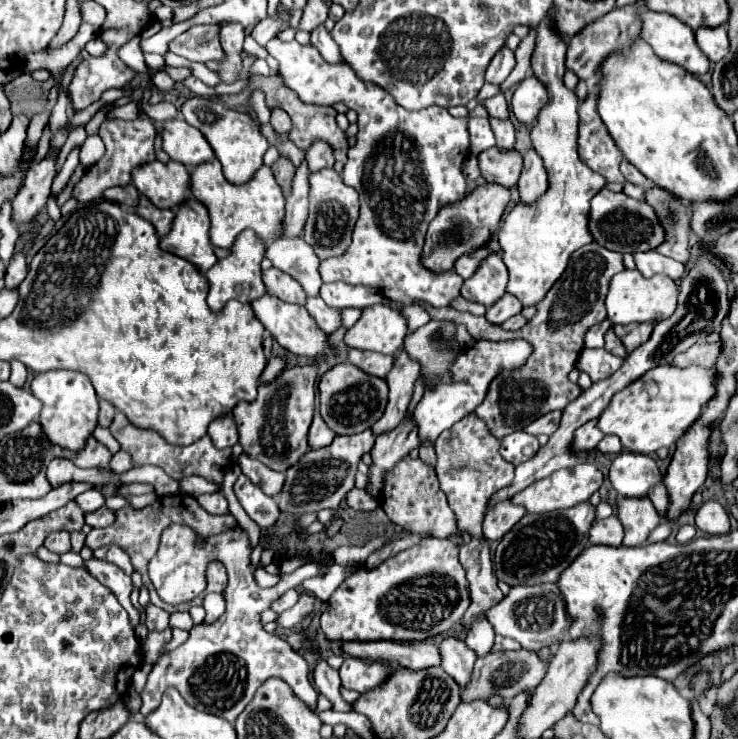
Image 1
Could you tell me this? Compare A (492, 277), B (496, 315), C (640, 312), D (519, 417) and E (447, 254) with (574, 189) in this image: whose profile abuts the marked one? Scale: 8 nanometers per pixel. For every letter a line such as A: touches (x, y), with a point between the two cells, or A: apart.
A: touches (507, 271)
B: touches (515, 297)
C: apart
D: touches (563, 272)
E: touches (502, 219)

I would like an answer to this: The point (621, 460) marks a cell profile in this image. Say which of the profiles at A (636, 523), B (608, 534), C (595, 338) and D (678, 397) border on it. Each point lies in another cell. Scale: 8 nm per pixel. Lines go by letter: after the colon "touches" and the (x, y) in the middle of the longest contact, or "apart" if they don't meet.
A: touches (632, 498)
B: apart
C: apart
D: touches (637, 452)

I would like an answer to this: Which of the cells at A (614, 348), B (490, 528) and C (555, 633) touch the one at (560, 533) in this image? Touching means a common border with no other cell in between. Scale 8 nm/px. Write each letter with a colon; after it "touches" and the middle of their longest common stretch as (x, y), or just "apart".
A: apart
B: touches (512, 527)
C: touches (533, 585)

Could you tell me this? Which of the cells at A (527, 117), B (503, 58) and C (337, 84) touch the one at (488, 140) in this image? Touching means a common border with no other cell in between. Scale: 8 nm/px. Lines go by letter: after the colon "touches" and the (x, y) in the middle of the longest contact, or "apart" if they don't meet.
A: apart
B: apart
C: touches (468, 135)

